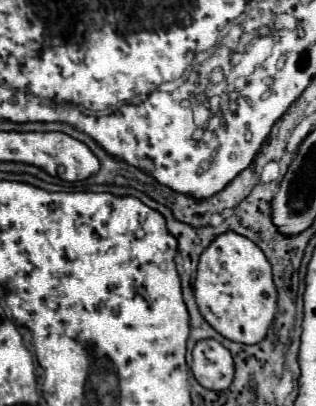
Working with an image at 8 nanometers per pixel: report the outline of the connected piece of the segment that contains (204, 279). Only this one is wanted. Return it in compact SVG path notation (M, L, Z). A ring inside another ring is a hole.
M234 231L218 235L200 255L194 278L194 297L202 317L226 339L260 343L276 313L276 287L266 255L244 235Z

